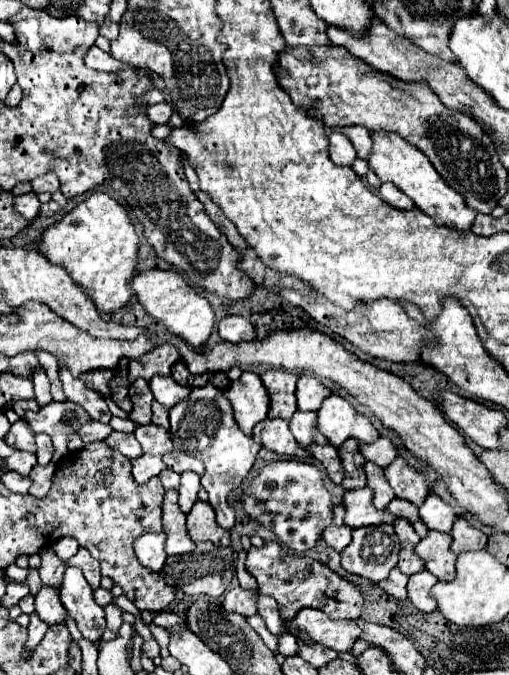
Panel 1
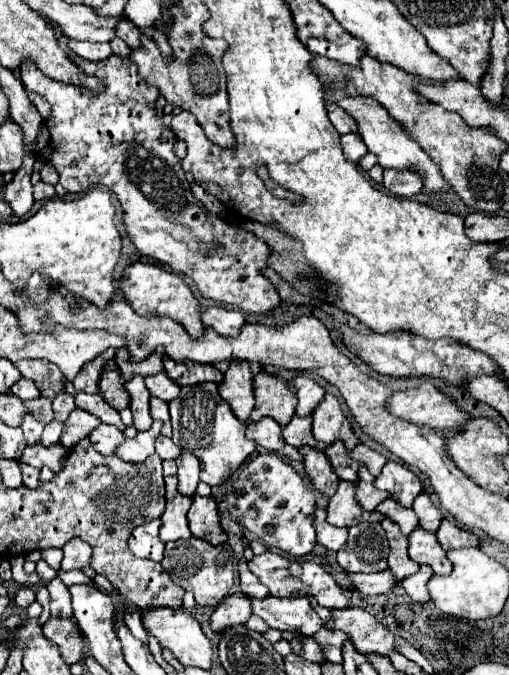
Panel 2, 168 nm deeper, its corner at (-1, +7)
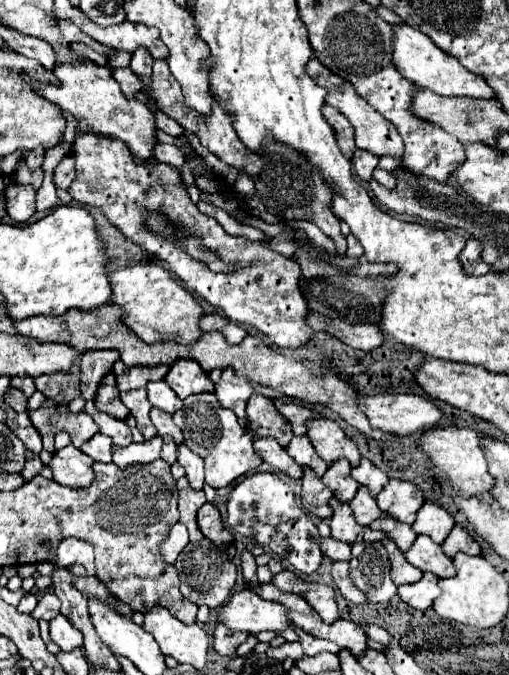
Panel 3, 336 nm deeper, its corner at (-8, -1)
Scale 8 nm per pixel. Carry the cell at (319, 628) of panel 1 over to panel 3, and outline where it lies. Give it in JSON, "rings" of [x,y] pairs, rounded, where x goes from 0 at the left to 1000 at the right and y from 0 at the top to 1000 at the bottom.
{"rings":[[[491,873],[460,879],[432,902],[428,917],[460,935],[487,938],[550,938],[574,926],[574,917],[566,917],[566,905],[558,905],[558,896],[523,890]]]}

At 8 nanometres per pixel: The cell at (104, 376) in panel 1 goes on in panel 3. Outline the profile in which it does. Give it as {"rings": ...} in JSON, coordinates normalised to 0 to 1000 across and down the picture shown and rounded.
{"rings":[[[200,517],[200,520],[169,520],[157,535],[157,582],[169,594],[181,594],[193,570],[204,556],[220,550],[224,535],[232,532],[232,520]]]}

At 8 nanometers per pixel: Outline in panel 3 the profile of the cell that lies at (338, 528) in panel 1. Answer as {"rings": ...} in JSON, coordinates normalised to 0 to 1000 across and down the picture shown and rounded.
{"rings":[[[633,772],[625,778],[625,784],[629,784],[629,810],[633,810],[633,819],[644,822],[652,831],[684,831],[688,828],[688,807],[652,799],[648,781],[644,781],[640,772]]]}

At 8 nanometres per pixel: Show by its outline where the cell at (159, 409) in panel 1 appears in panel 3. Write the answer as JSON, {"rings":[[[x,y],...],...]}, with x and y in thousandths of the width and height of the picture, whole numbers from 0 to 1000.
{"rings":[[[299,603],[299,609],[295,609],[295,621],[299,621],[299,627],[306,630],[306,636],[310,636],[310,644],[334,644],[334,647],[342,647],[342,653],[354,659],[358,653],[361,653],[361,647],[358,647],[358,639],[342,630],[342,624],[338,624],[338,615],[330,615],[326,609],[314,609],[310,603]]]}

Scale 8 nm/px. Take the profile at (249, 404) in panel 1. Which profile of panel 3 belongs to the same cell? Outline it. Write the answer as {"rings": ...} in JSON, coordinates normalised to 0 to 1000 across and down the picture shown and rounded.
{"rings":[[[444,544],[436,550],[432,564],[424,567],[424,588],[428,588],[432,600],[460,609],[475,633],[487,630],[483,594],[495,582],[499,579],[495,579],[495,570],[487,567],[487,561],[479,561],[479,556],[464,556],[464,550],[456,550],[456,544]]]}

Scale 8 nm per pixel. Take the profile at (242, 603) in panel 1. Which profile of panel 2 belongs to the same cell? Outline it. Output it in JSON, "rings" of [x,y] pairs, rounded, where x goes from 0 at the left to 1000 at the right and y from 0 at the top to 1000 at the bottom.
{"rings":[[[477,879],[454,881],[446,887],[438,887],[438,893],[426,896],[426,902],[415,911],[415,932],[422,938],[434,938],[450,929],[485,923],[493,911],[493,899],[489,899],[489,887],[481,887]]]}

